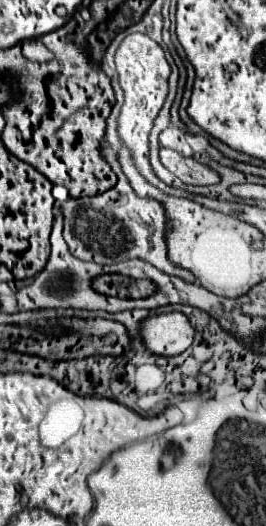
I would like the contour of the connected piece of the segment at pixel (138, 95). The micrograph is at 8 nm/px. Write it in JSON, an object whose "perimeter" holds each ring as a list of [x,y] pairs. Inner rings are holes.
{"perimeter":[[[129,34],[129,36],[125,36],[125,40],[121,42],[121,46],[115,52],[115,66],[117,66],[119,84],[121,84],[123,92],[125,92],[125,102],[123,102],[119,118],[117,118],[117,132],[119,132],[119,138],[121,138],[123,146],[129,148],[137,172],[145,180],[149,180],[149,184],[160,188],[168,195],[189,197],[188,192],[185,190],[173,188],[161,182],[151,172],[149,158],[147,158],[149,156],[149,146],[147,146],[149,142],[147,142],[147,138],[149,138],[153,120],[155,120],[155,116],[157,116],[157,112],[163,106],[163,100],[167,96],[167,78],[169,78],[169,72],[171,72],[171,66],[165,60],[163,48],[155,40],[145,36],[145,34]]]}

